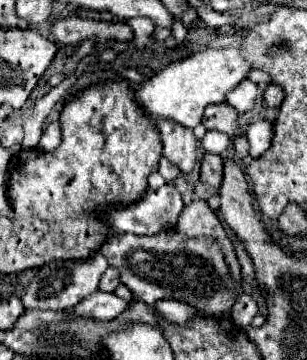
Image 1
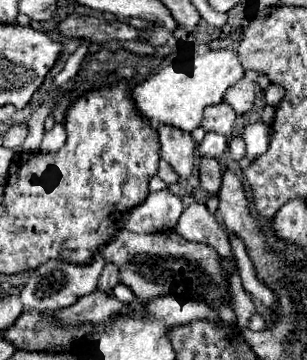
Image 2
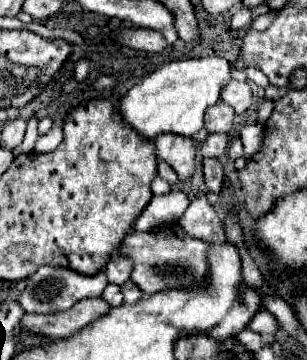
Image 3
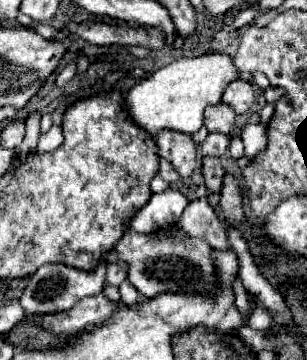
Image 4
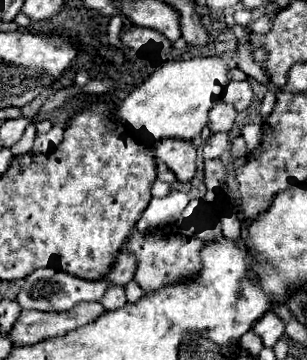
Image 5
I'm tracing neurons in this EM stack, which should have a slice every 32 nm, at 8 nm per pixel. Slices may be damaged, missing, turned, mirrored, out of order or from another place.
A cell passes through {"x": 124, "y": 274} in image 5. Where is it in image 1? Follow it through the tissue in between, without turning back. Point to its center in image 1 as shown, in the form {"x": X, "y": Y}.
{"x": 108, "y": 283}

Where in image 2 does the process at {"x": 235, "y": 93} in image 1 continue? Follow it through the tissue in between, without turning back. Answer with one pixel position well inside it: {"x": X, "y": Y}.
{"x": 242, "y": 97}

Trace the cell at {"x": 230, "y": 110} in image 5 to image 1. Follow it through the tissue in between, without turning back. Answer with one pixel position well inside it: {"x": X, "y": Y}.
{"x": 222, "y": 117}

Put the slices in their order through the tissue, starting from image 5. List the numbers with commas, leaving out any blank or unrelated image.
5, 3, 4, 2, 1

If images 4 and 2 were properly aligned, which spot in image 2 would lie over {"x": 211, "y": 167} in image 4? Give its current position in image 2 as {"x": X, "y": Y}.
{"x": 209, "y": 170}

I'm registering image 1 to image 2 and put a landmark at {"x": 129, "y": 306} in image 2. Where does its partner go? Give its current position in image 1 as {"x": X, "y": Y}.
{"x": 132, "y": 306}

